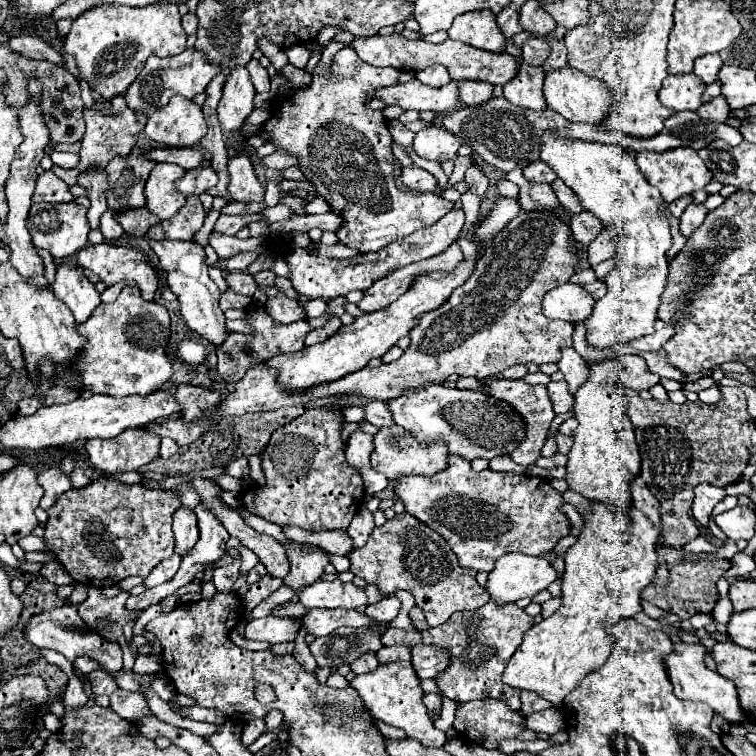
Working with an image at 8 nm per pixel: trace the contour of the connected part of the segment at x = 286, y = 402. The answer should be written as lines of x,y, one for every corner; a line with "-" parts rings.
521,211
485,247
473,275
457,287
453,295
437,307
437,311
427,311
417,319
417,325
409,333
411,343
397,361
375,369
363,367
353,375
311,387
303,393
281,391
275,379
277,371
259,363
235,385
235,393
219,405
215,419
219,421
225,415
305,405
307,401
339,393
361,393
367,395
367,399
393,399
413,387
443,383
453,373
485,379
505,367
527,361
537,365
547,361
557,363
561,359
561,347
573,345
573,323
547,319
541,311
541,299
551,287
569,281
577,265
577,241
563,219
555,217
553,211

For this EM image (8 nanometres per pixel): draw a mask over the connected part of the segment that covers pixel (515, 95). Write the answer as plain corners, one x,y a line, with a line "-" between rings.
521,63
517,77
503,87
503,97
513,105
541,111
547,107
543,99
543,79
545,73
541,67
531,67
527,63

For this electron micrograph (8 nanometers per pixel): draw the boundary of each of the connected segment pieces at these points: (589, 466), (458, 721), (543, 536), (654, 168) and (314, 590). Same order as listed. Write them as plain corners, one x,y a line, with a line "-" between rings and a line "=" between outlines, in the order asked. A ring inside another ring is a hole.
605,359
589,367
589,379
575,393
575,419
579,421
575,435
575,445
569,451
567,463
567,483
569,489
581,493
591,501
599,501
613,513
629,515
631,503
631,483
639,477
641,457
635,441
633,425
625,413
627,397
623,395
623,385
619,383
619,361
=
481,699
481,701
469,701
469,703
457,703
457,713
453,727
461,737
467,741
473,741
485,749
497,749
499,741
503,739
521,739
521,741
533,741
537,739
537,733
529,731
525,727
525,717
517,711
509,711
509,707
497,699
=
449,457
449,465
445,471
439,471
431,477
421,475
409,475
399,477
395,487
397,497
405,503
407,511
427,523
431,529
435,529
447,543
451,545
453,553
459,559
461,567
473,569
473,571
485,571
491,573
495,567
497,557
519,551
519,553
535,553
545,555
555,549
555,545
569,535
567,529
567,515
561,511
565,505
563,493
555,491
547,479
541,477
529,477
529,475
517,475
517,473
495,473
491,469
485,469
481,473
475,473
467,459
461,457
=
679,147
665,153
637,153
635,163
645,175
645,179
661,191
661,197
665,203
671,203
683,195
691,195
693,191
705,187
711,181
711,171
705,167
697,151
691,147
=
319,579
317,583
311,583
305,587
299,595
299,603
307,609
319,607
319,609
357,609
367,603
367,595
363,589
355,587
353,583
341,583

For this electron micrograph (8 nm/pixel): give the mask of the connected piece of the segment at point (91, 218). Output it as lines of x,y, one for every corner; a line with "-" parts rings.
89,171
79,175
77,185
81,185
87,191
87,199
91,201
87,209
87,221
91,229
99,229
99,217
103,211
107,211
107,201
105,201
105,191
107,191
107,175
105,171

